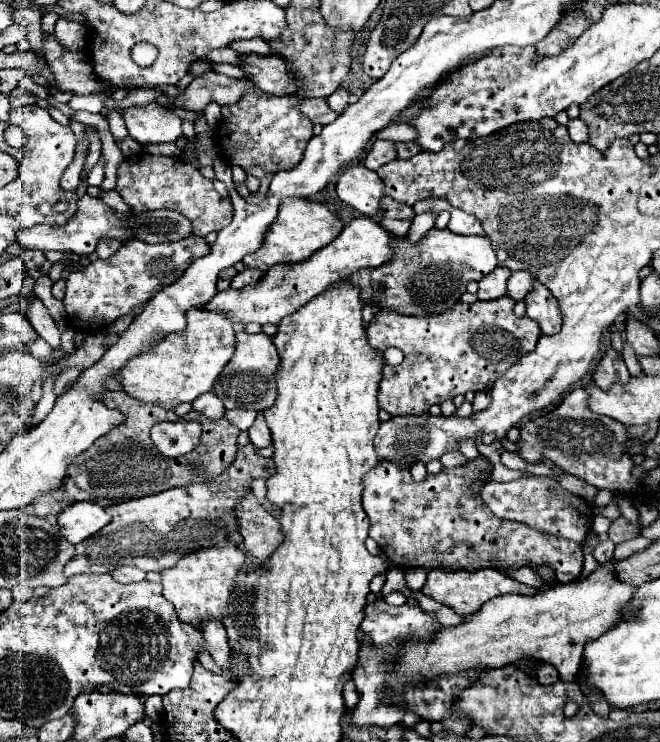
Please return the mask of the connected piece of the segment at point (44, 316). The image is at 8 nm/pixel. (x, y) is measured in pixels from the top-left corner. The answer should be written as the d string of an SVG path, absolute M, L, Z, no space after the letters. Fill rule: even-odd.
M29 293L29 295L19 295L19 299L21 299L21 301L29 301L27 309L25 309L25 305L21 305L21 311L27 315L27 319L31 321L33 329L37 331L37 335L43 337L51 347L59 347L59 343L61 343L61 333L59 333L59 329L57 329L57 323L55 323L55 321L51 319L51 315L47 313L45 305L43 305L33 293Z

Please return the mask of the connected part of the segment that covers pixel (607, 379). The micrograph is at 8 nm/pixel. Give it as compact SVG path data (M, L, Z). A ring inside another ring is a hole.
M607 349L601 363L597 365L597 369L593 371L593 381L601 387L601 389L609 389L611 383L615 381L629 381L629 373L627 367L623 365L623 357L615 351L615 349Z

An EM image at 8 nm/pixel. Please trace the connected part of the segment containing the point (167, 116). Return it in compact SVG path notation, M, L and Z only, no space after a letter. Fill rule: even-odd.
M151 101L143 107L127 107L121 111L129 135L141 145L171 143L181 137L181 119L169 109Z

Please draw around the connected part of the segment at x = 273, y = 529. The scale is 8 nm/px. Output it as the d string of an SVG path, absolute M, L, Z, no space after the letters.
M251 489L235 505L239 533L243 535L243 547L249 555L265 561L283 541L283 533L273 515L269 515L257 501Z

